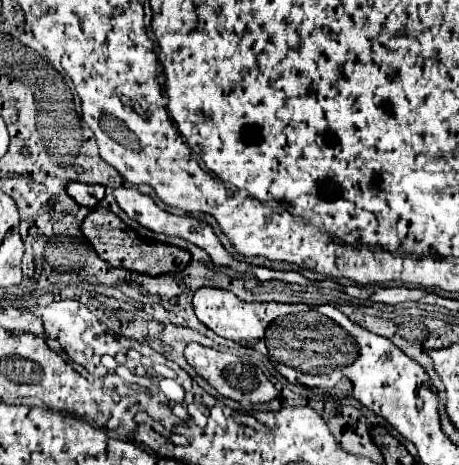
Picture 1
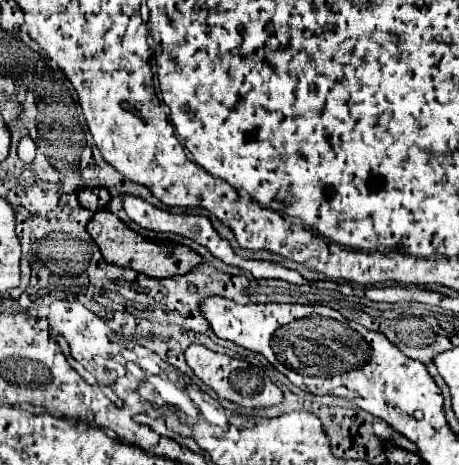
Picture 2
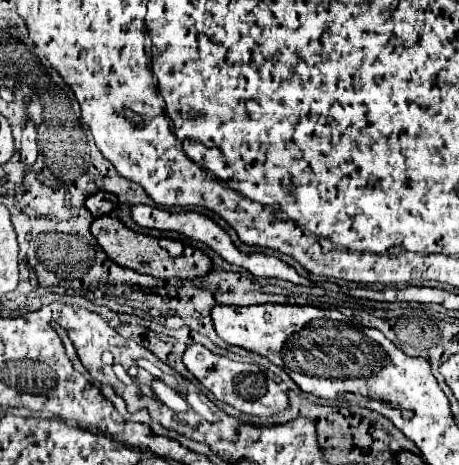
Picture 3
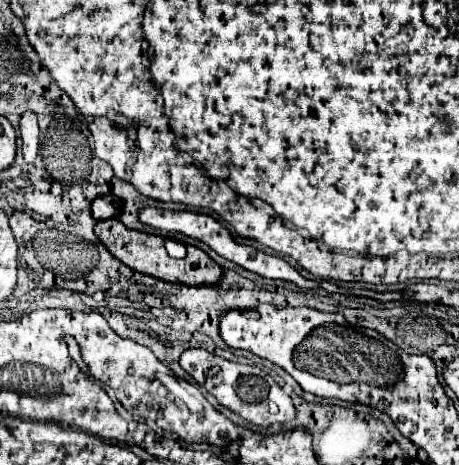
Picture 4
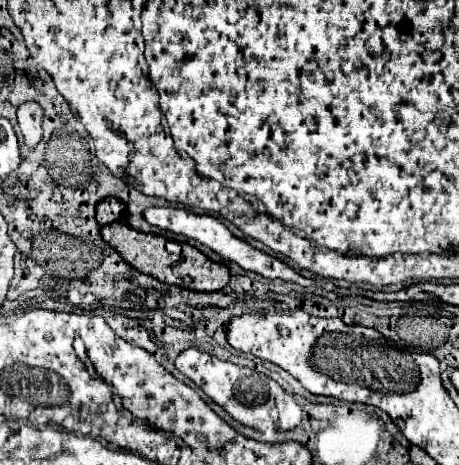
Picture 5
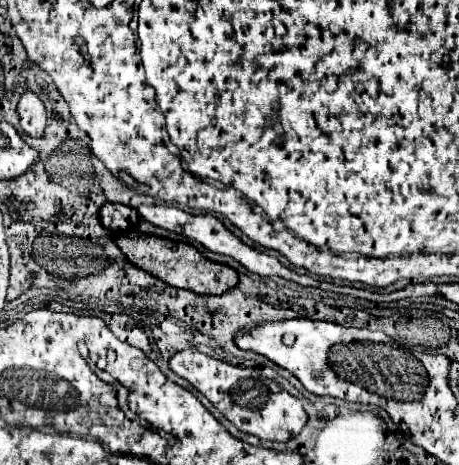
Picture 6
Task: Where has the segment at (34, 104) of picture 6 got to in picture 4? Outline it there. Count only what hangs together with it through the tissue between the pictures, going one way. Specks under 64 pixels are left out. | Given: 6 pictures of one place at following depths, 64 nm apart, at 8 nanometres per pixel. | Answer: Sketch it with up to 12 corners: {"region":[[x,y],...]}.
{"region":[[34,112],[20,120],[22,154],[34,162],[40,144],[40,130]]}

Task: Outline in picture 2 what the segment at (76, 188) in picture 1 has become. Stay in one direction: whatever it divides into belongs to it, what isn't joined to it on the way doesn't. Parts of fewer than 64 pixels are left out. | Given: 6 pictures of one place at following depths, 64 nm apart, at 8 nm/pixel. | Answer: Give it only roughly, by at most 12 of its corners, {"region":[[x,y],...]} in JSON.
{"region":[[104,188],[78,190],[78,202],[98,212],[110,202]]}

